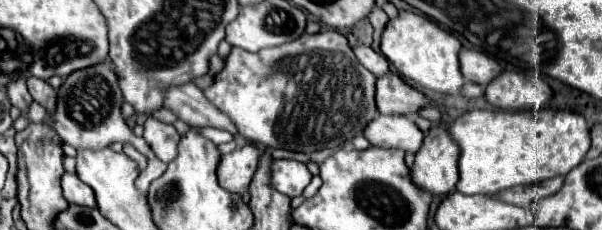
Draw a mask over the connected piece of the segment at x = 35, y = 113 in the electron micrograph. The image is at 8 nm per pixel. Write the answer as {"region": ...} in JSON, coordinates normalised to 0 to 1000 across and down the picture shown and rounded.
{"region":[[[53,448],[47,474],[47,504],[50,522],[58,535],[76,535],[76,509],[80,509],[76,496],[76,474],[63,448]]]}

